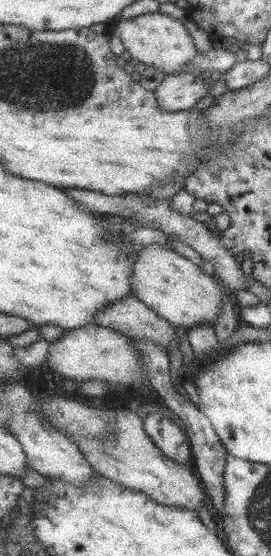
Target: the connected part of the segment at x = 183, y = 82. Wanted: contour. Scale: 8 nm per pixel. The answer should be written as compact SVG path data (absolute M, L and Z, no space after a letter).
M191 73L168 75L155 90L158 105L164 111L188 110L209 95L212 84L216 84L212 78L194 76Z

